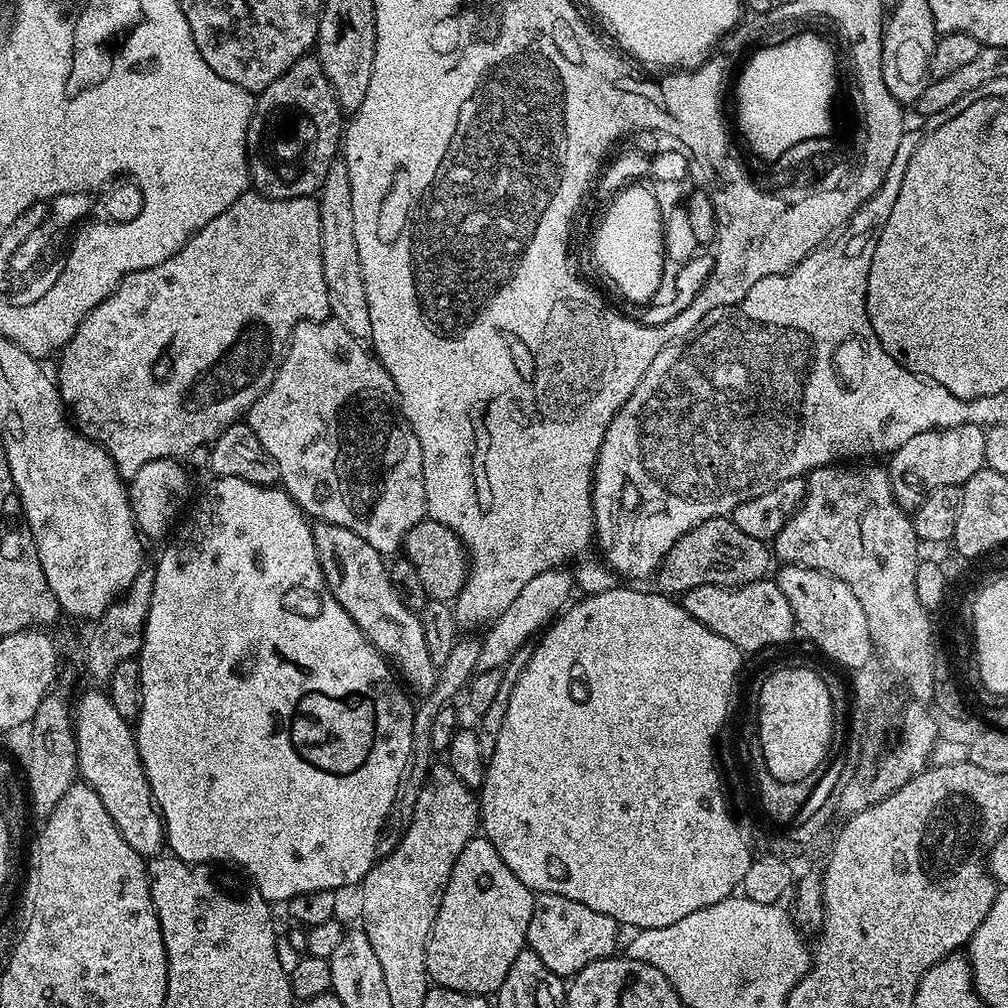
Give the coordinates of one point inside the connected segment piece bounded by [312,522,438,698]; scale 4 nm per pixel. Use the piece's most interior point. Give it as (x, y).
(357, 576)

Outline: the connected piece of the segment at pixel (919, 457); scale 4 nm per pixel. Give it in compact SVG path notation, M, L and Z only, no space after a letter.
M967 424L953 428L935 428L917 434L897 452L891 453L886 467L892 480L896 501L905 510L914 510L934 490L942 486L963 486L977 470L985 467L985 429Z

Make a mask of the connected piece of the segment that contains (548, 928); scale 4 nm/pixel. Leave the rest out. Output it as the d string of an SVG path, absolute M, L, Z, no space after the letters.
M541 892L534 902L534 914L530 914L526 944L538 954L546 969L561 978L571 978L590 966L590 962L613 955L620 932L621 925L610 914L598 914L598 910L590 910L590 906L582 906L582 902L574 902L574 898L562 894Z

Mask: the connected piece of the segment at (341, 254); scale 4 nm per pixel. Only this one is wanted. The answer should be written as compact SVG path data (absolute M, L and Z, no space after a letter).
M342 160L332 162L326 174L326 181L323 182L318 193L318 199L322 237L322 272L330 303L329 315L356 340L369 341L373 334L370 308L366 300L365 283L362 282L358 244L354 237L354 210L351 205L349 172Z

